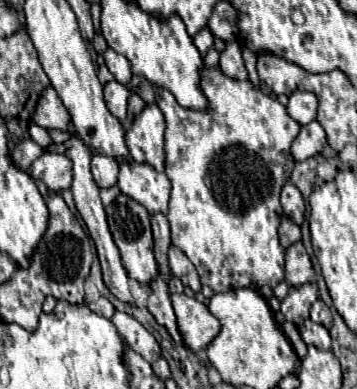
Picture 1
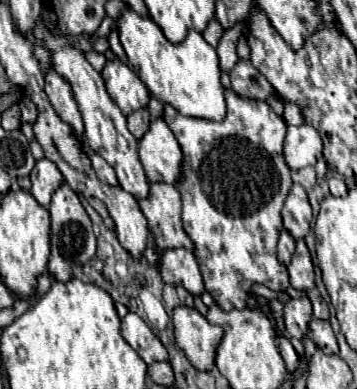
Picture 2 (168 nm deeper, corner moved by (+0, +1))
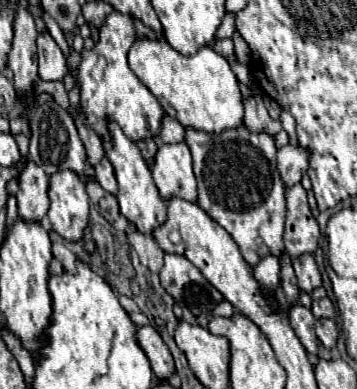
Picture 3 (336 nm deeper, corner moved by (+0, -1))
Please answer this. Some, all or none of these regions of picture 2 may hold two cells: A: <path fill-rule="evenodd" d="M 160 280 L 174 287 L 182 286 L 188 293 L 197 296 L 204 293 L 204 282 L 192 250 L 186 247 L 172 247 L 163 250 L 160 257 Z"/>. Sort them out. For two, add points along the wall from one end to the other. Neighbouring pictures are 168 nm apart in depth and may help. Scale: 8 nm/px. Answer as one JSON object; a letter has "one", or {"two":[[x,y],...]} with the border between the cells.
{"A":"one"}

